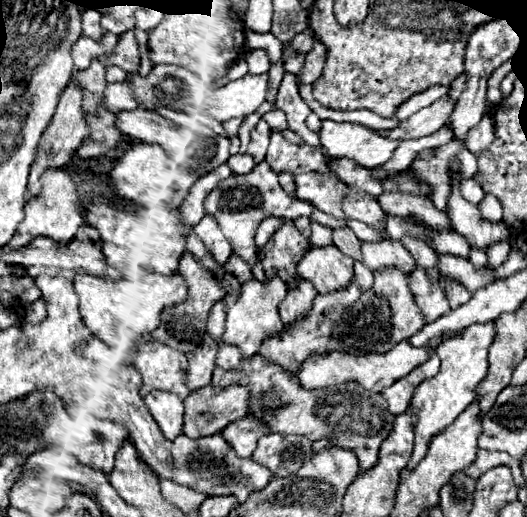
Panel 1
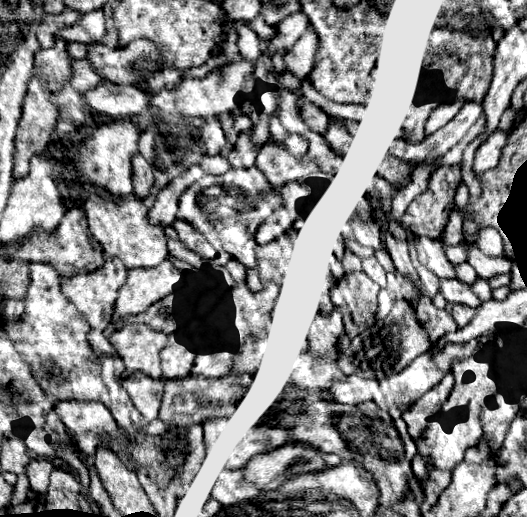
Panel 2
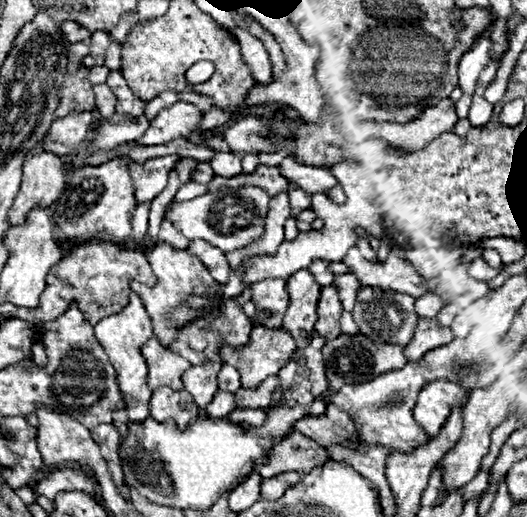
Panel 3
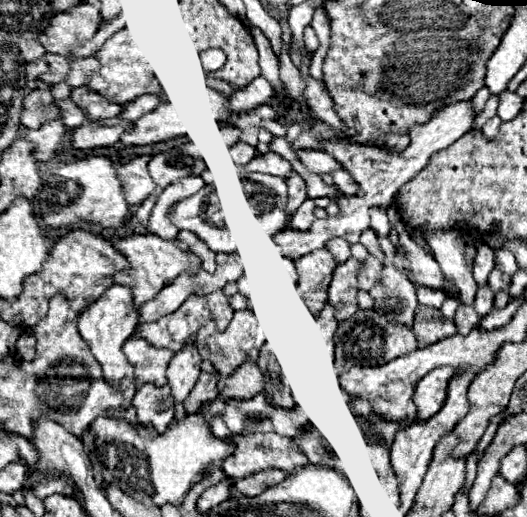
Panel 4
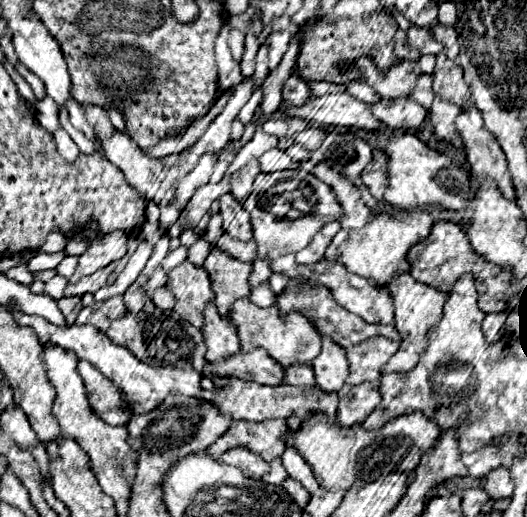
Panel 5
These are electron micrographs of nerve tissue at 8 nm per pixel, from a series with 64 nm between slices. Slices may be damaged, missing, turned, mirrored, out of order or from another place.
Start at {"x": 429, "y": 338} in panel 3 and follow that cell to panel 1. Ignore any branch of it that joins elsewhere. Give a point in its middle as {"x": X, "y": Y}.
{"x": 432, "y": 301}

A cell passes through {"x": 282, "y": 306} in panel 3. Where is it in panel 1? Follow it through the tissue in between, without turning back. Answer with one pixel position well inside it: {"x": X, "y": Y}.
{"x": 241, "y": 205}

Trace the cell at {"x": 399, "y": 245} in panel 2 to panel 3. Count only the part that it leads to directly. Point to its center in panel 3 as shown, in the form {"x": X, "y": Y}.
{"x": 431, "y": 308}

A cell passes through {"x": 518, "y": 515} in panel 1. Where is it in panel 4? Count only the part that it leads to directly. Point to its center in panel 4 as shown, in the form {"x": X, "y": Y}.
{"x": 501, "y": 493}

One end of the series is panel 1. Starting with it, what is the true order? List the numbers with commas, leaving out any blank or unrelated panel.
1, 2, 5, 4, 3

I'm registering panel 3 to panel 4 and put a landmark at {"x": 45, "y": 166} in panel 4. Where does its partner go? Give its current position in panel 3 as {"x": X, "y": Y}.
{"x": 75, "y": 162}

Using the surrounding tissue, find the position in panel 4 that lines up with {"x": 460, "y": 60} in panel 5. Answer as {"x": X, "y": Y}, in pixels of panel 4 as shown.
{"x": 28, "y": 92}

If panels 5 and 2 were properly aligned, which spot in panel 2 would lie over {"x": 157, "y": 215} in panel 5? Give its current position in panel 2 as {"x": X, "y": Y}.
{"x": 390, "y": 220}

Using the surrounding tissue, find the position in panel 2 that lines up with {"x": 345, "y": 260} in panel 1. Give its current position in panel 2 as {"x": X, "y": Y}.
{"x": 372, "y": 285}

